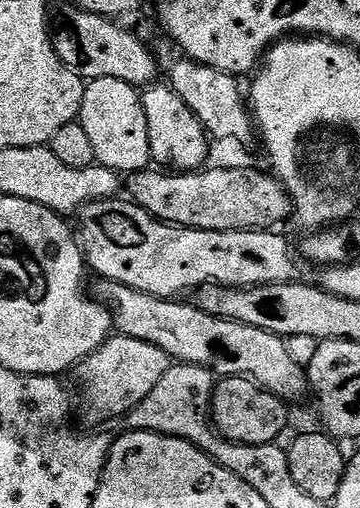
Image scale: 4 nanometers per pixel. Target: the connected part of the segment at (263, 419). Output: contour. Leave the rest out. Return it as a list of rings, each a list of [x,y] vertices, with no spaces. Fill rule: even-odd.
[[[222,376],[214,384],[213,395],[209,403],[209,411],[213,425],[226,437],[238,445],[272,445],[279,431],[291,424],[290,406],[249,380],[248,377]]]

